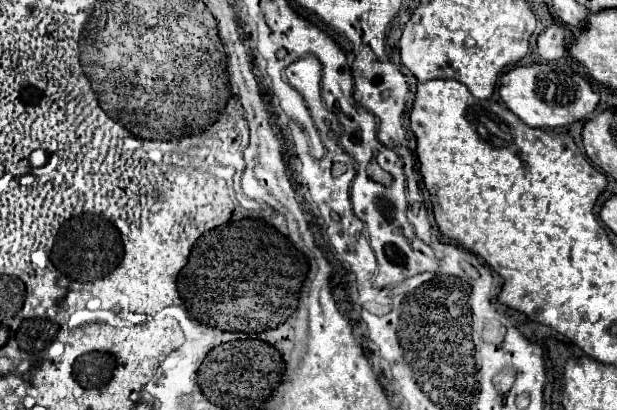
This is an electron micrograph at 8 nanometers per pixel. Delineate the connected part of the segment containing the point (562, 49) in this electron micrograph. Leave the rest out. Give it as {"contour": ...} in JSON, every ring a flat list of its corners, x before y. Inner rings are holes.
{"contour":[[550,26,538,36,538,54,540,58,554,62,560,60,566,54,566,40,564,40,564,28]]}

